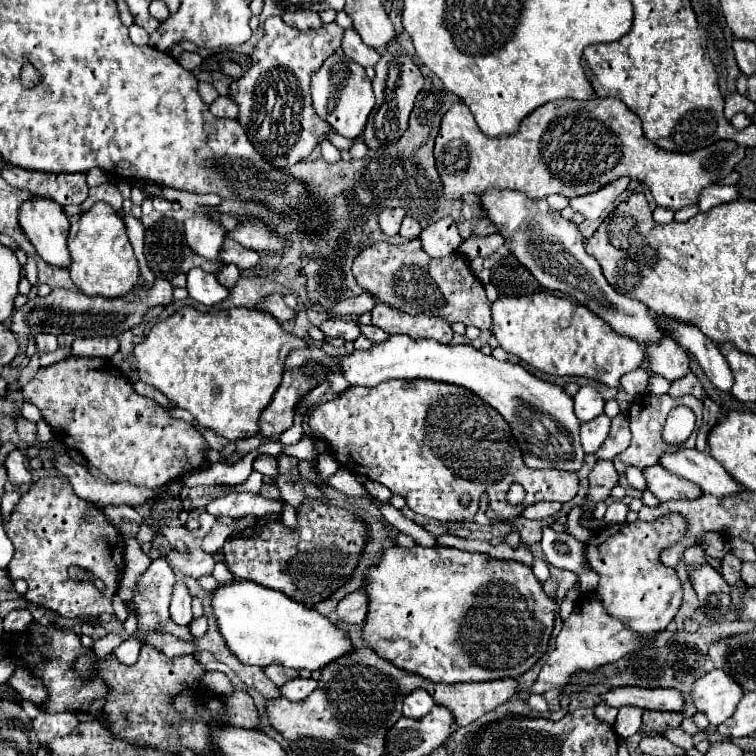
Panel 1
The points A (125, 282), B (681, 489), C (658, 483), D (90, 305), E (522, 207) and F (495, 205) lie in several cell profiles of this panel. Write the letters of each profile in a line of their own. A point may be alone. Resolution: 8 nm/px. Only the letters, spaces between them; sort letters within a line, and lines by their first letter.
A
B C
D
E F

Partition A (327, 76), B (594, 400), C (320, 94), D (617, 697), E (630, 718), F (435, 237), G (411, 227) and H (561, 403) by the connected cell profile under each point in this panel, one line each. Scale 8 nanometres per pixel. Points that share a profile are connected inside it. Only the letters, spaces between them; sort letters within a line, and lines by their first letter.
A C
B
D
E
F
G
H

